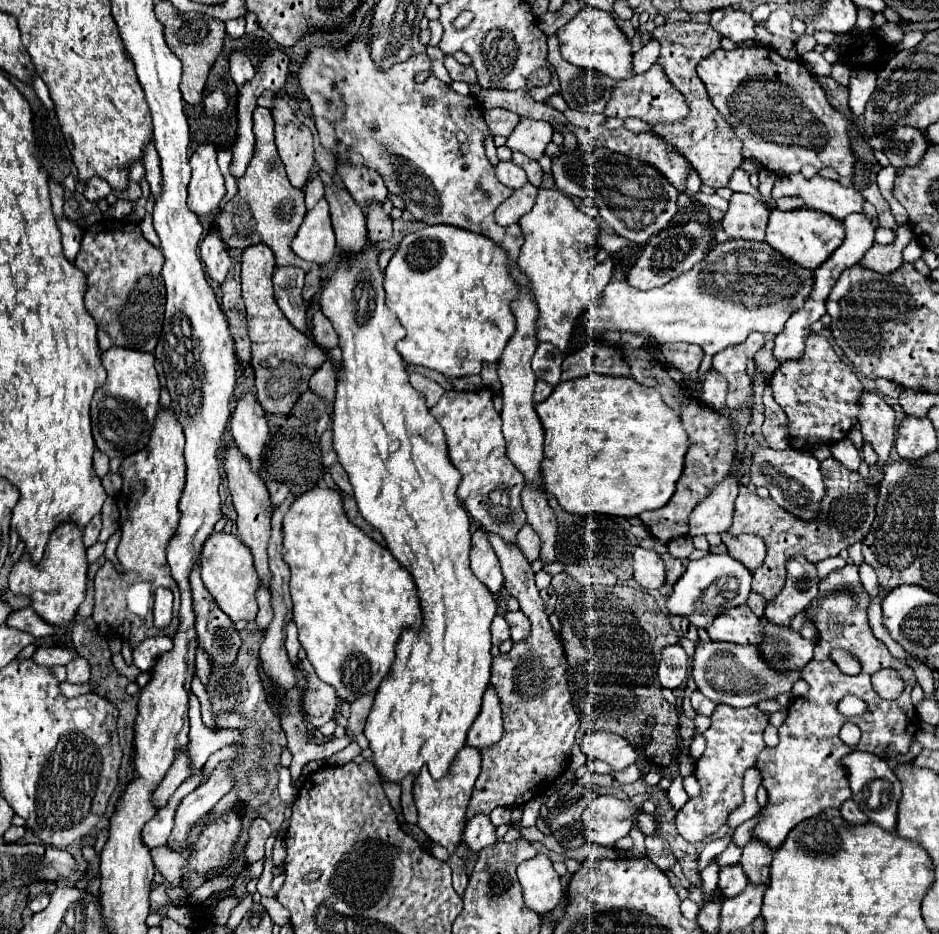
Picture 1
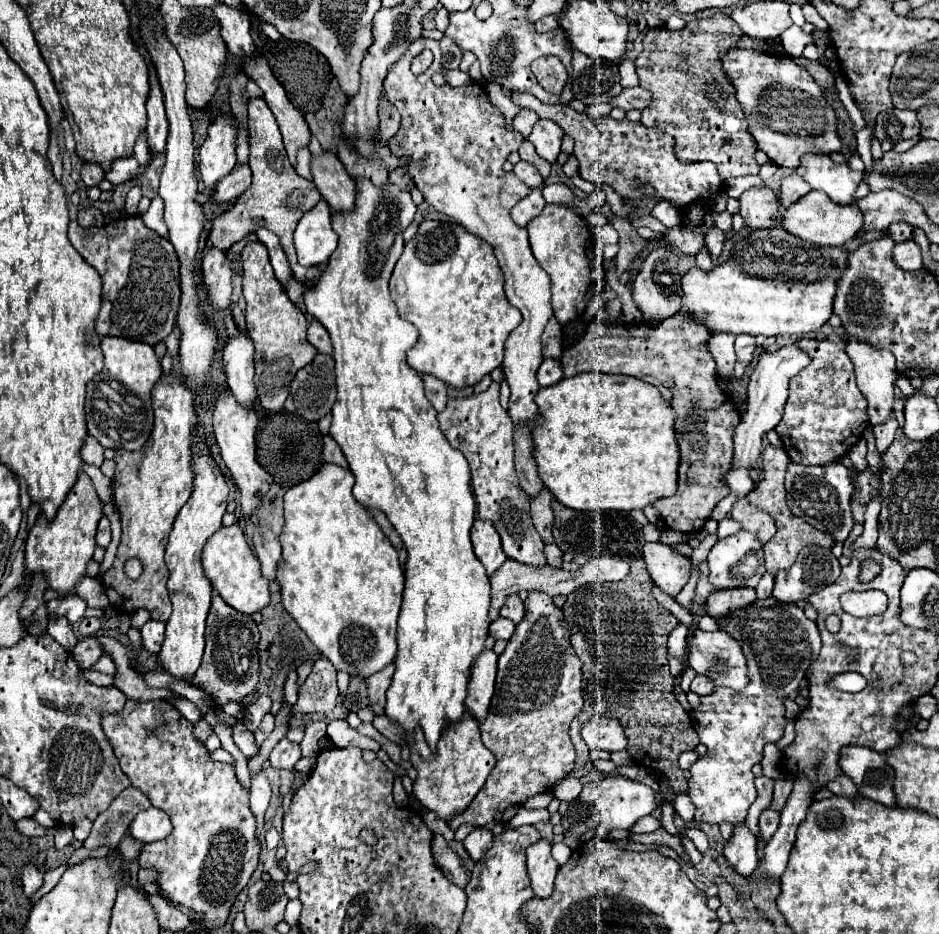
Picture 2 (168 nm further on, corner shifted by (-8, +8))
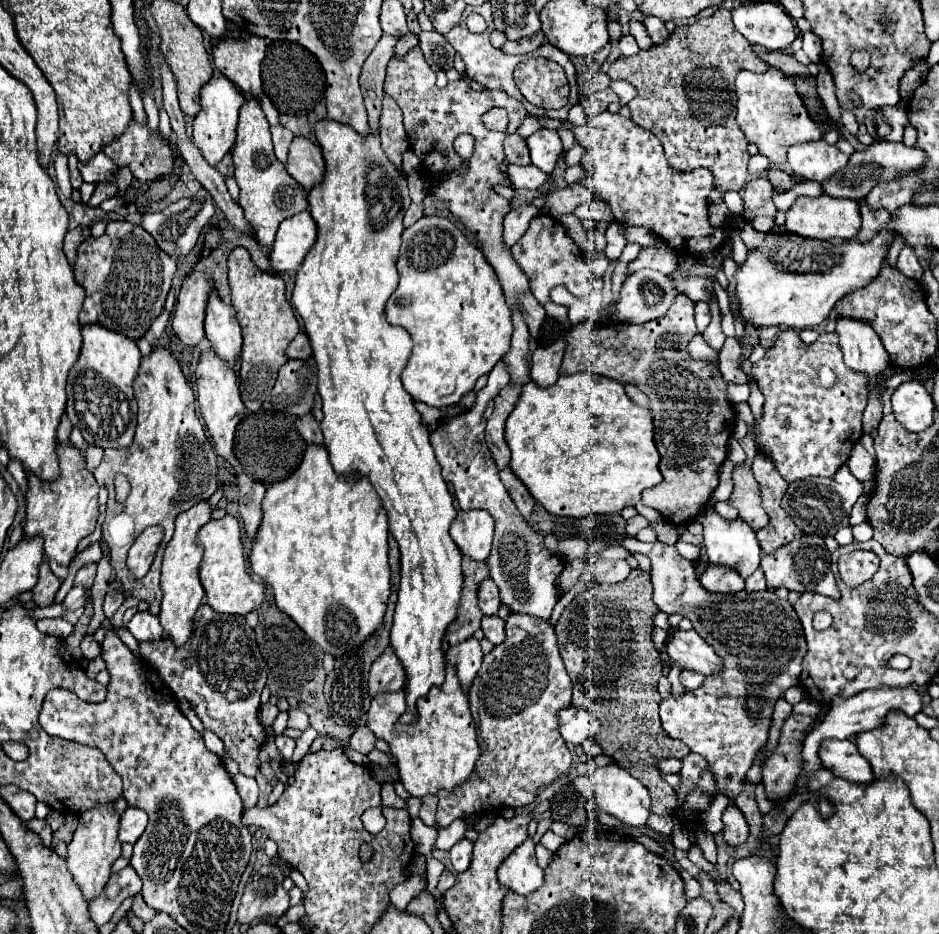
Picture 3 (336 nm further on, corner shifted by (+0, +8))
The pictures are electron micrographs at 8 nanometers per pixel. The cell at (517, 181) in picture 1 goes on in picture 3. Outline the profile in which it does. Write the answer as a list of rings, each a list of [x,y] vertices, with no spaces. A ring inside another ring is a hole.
[[[509,165],[507,173],[509,173],[509,179],[515,189],[539,189],[549,177],[547,173],[543,173],[535,165],[527,165],[527,167]]]

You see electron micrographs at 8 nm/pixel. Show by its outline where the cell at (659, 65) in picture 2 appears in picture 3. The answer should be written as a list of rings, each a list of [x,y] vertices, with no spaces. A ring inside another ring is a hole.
[[[717,9],[711,17],[699,19],[693,25],[677,25],[667,41],[653,45],[649,49],[641,49],[633,57],[619,57],[609,67],[611,79],[625,79],[637,87],[637,95],[629,101],[631,119],[657,135],[663,143],[665,157],[669,165],[677,171],[691,171],[697,167],[707,167],[715,175],[717,191],[725,193],[729,189],[739,191],[747,181],[747,139],[735,121],[735,75],[741,69],[749,69],[755,73],[763,73],[765,63],[753,53],[751,43],[735,31],[731,23],[731,13],[727,9]]]

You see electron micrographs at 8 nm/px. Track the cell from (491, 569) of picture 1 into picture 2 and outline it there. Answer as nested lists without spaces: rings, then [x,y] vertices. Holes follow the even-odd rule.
[[[475,519],[471,527],[471,543],[477,559],[483,563],[487,573],[493,573],[495,569],[499,569],[499,565],[503,565],[503,561],[507,559],[507,555],[501,549],[499,533],[495,531],[491,521]]]

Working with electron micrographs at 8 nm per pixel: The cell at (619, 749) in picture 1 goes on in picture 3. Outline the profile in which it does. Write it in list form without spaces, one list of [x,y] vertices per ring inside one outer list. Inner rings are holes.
[[[569,707],[559,713],[559,731],[569,745],[581,745],[585,739],[599,733],[601,727],[601,721],[583,709]]]

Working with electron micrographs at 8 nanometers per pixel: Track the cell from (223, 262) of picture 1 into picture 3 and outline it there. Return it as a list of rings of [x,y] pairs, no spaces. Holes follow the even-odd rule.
[[[193,271],[183,279],[181,293],[177,297],[177,307],[173,315],[173,329],[185,345],[199,345],[205,339],[205,309],[211,295],[213,283],[203,271]]]

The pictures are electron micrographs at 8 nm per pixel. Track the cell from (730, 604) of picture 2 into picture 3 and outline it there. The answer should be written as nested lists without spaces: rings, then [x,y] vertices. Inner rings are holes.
[[[709,565],[701,575],[701,585],[711,593],[739,593],[743,591],[743,579],[735,569]]]

